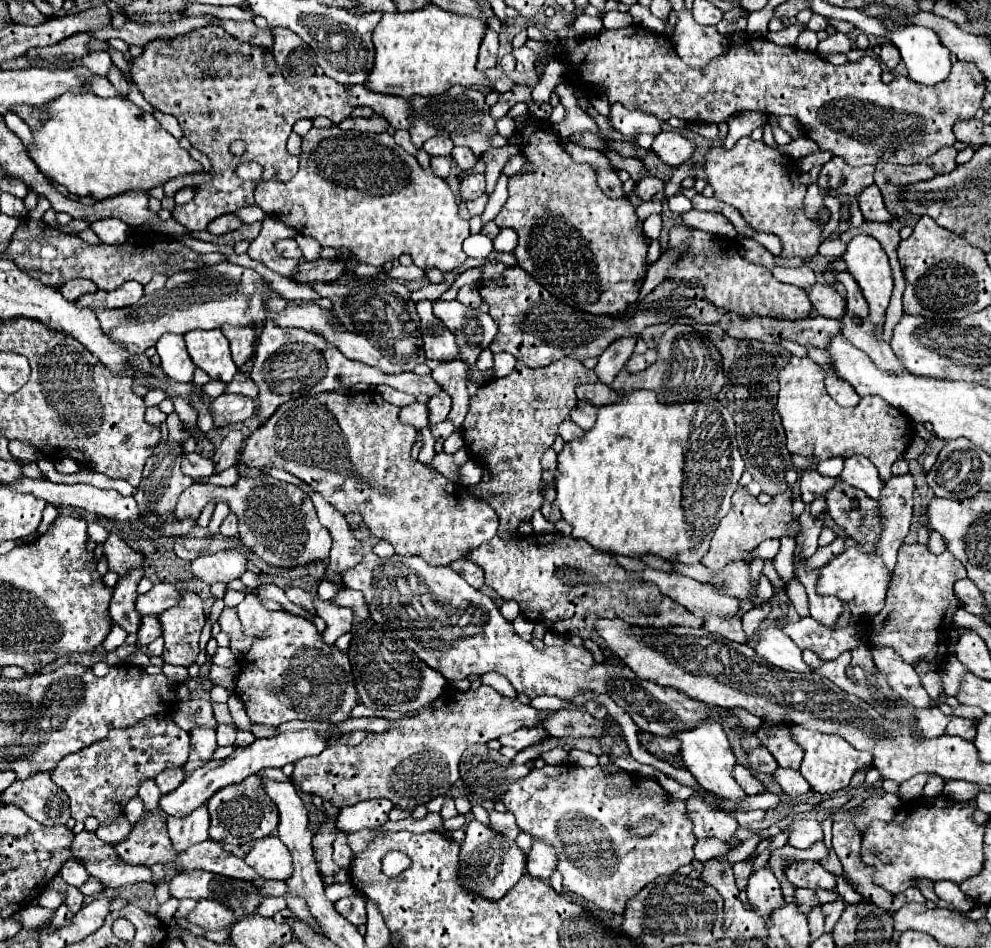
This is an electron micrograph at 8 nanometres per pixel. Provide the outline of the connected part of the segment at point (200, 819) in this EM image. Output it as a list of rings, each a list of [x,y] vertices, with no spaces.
[[[207,806],[197,808],[185,818],[167,818],[167,832],[177,852],[185,852],[191,844],[209,838],[209,812]]]

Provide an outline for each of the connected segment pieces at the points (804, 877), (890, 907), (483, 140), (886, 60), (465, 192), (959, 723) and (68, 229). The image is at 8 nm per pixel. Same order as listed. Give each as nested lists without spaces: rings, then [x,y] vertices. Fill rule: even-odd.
[[[799,862],[785,870],[787,880],[797,888],[835,890],[835,876],[823,870],[819,862]]]
[[[833,822],[833,848],[843,864],[843,870],[857,884],[857,892],[871,900],[875,906],[887,912],[895,912],[909,902],[925,902],[925,896],[917,888],[907,888],[905,892],[893,896],[873,884],[873,870],[869,866],[865,868],[859,860],[861,832],[853,822]]]
[[[453,86],[449,92],[441,96],[431,96],[431,98],[415,96],[409,102],[415,110],[413,128],[409,130],[415,148],[421,148],[425,140],[429,140],[431,136],[443,136],[443,134],[451,136],[453,144],[471,148],[477,156],[481,156],[491,148],[491,136],[497,134],[497,128],[489,114],[489,106],[485,104],[485,96],[479,90]]]
[[[885,42],[883,46],[881,46],[881,62],[889,68],[889,70],[893,70],[897,64],[899,64],[899,60],[901,60],[901,56],[899,56],[899,50],[891,44],[891,42]]]
[[[473,172],[471,175],[464,177],[461,188],[459,188],[459,194],[461,194],[461,198],[467,202],[467,200],[479,198],[481,194],[484,194],[485,188],[485,175]]]
[[[947,706],[947,710],[943,710],[947,716],[951,716],[951,722],[947,726],[947,734],[951,736],[959,736],[963,740],[973,740],[975,738],[975,722],[973,720],[965,720],[965,718],[957,718],[951,714],[951,708]]]
[[[71,220],[69,224],[59,226],[59,230],[61,230],[63,234],[79,234],[79,232],[83,232],[83,230],[87,230],[87,228],[89,228],[89,222],[83,222],[83,220]]]

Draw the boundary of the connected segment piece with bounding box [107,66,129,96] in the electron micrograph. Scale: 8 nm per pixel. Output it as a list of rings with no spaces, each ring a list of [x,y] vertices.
[[[111,66],[111,70],[109,70],[109,74],[107,74],[107,78],[109,78],[109,82],[123,94],[123,96],[127,96],[127,92],[129,92],[129,84],[127,84],[127,80],[125,80],[125,76],[119,72],[119,68],[117,66]]]

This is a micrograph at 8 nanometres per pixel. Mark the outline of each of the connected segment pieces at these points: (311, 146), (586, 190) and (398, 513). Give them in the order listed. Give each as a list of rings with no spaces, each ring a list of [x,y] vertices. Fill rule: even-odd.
[[[331,126],[331,128],[311,128],[309,134],[303,136],[303,152],[299,156],[299,172],[287,180],[287,182],[265,182],[261,180],[257,184],[257,190],[255,190],[255,204],[269,216],[285,222],[287,226],[295,228],[299,234],[305,234],[305,236],[311,236],[315,238],[321,246],[331,246],[331,248],[337,248],[339,250],[339,260],[343,262],[349,262],[345,264],[345,274],[353,274],[355,270],[355,264],[351,264],[351,258],[355,258],[357,262],[361,264],[379,264],[383,266],[385,262],[393,262],[397,260],[401,254],[409,254],[413,258],[413,262],[419,266],[419,268],[425,268],[425,266],[435,266],[439,268],[441,272],[451,272],[455,270],[457,266],[461,266],[467,258],[467,254],[463,252],[461,244],[465,238],[469,238],[469,222],[465,222],[459,212],[457,212],[457,204],[455,204],[455,196],[451,192],[451,188],[447,186],[447,182],[443,178],[437,178],[433,176],[431,170],[423,170],[419,166],[419,162],[407,154],[401,146],[395,144],[393,136],[391,134],[371,134],[371,132],[363,132],[363,140],[361,140],[361,134],[355,132],[355,130],[341,130],[339,126]]]
[[[531,120],[523,130],[521,130],[521,152],[527,156],[527,160],[531,160],[535,164],[535,172],[531,174],[523,174],[523,176],[511,176],[509,178],[509,198],[503,206],[503,210],[497,214],[495,218],[495,224],[499,228],[513,228],[519,236],[519,244],[515,248],[515,256],[517,256],[517,262],[519,266],[523,266],[535,280],[539,280],[539,284],[543,284],[543,288],[547,288],[551,294],[555,294],[555,298],[563,300],[565,304],[573,306],[573,308],[579,308],[583,312],[589,312],[589,314],[603,314],[603,316],[619,316],[627,310],[627,306],[631,302],[637,300],[637,294],[639,294],[639,284],[635,282],[639,276],[645,274],[645,254],[647,254],[647,244],[643,242],[643,230],[639,228],[639,220],[637,220],[637,214],[635,214],[635,208],[629,204],[627,198],[621,198],[621,200],[611,200],[603,194],[603,190],[597,186],[597,174],[591,166],[587,164],[577,164],[571,160],[571,156],[563,150],[563,144],[559,140],[559,136],[553,132],[551,124],[545,122],[545,120]]]
[[[377,390],[361,394],[323,392],[279,406],[277,412],[245,440],[237,464],[249,468],[281,468],[307,482],[341,514],[361,514],[371,534],[391,542],[399,556],[421,556],[431,566],[449,566],[479,548],[479,544],[491,540],[497,534],[499,518],[489,504],[475,500],[465,486],[459,486],[441,472],[411,460],[415,432],[415,428],[399,420],[399,406],[385,402]]]

